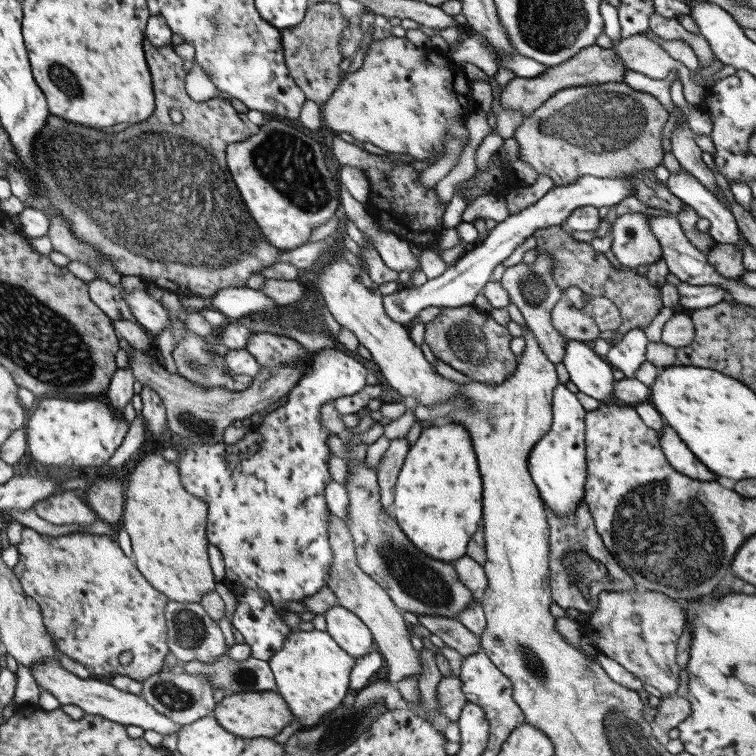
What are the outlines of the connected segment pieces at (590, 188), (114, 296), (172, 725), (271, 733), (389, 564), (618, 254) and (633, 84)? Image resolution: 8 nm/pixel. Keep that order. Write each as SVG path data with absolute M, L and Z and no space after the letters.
M579 176L573 184L567 186L555 186L549 192L545 192L535 204L531 204L529 208L521 210L519 214L513 214L509 218L505 218L503 222L499 222L483 240L481 246L477 246L471 252L463 252L463 256L449 266L443 276L437 276L433 280L427 280L423 286L419 288L401 288L397 290L393 296L383 296L383 308L385 314L389 314L389 318L393 318L395 322L403 324L403 326L411 326L413 320L419 316L419 312L427 306L437 306L437 308L461 308L461 306L473 306L477 294L485 288L485 284L491 280L491 272L497 264L501 264L519 244L523 244L529 236L533 236L537 230L545 230L551 226L559 226L563 224L569 214L577 208L583 206L611 206L617 204L619 200L623 200L625 196L631 196L633 188L629 184L625 184L619 178L595 178L595 176Z
M91 280L87 284L87 294L91 298L91 302L111 320L133 320L129 306L125 304L123 296L119 296L117 288L109 286L109 282L103 280Z
M47 662L45 666L33 666L31 670L35 682L39 684L41 690L47 690L49 694L53 694L57 698L57 702L61 706L77 706L81 708L85 714L95 714L101 716L105 720L117 722L121 726L139 726L143 730L153 730L159 732L161 736L165 734L179 734L181 732L181 724L173 722L171 718L167 718L165 714L159 714L153 706L149 706L141 696L131 694L131 692L123 692L111 684L103 684L99 680L83 680L73 676L71 672L67 672L65 668L61 668L55 662Z
M235 692L225 696L213 708L213 718L217 724L239 738L275 738L289 722L295 720L285 700L277 692Z
M351 460L351 478L345 484L345 490L349 498L347 528L353 536L357 566L387 592L391 602L401 612L459 620L459 614L467 610L467 606L473 606L477 598L459 580L451 564L443 564L421 554L417 548L413 548L407 536L401 534L395 518L391 514L383 514L379 506L377 472L367 468L363 462Z
M623 214L613 222L611 252L621 266L631 268L663 258L661 244L641 214Z
M627 70L627 72L623 74L623 84L629 86L629 90L655 96L655 98L663 104L663 108L665 108L667 112L671 112L671 108L675 106L671 94L669 94L669 86L671 86L671 82L675 80L673 74L675 74L675 70L671 70L671 74L669 74L665 80L651 80L651 78L647 78L647 76L639 74L639 72Z

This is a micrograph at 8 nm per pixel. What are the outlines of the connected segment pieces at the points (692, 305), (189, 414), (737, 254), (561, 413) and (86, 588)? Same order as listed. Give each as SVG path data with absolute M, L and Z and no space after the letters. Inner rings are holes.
M679 284L677 286L677 294L679 294L679 302L677 302L677 310L683 312L691 312L691 310L699 310L699 308L709 308L715 306L723 300L727 300L727 290L723 286L691 286L691 284Z
M119 340L119 350L123 350L127 354L127 362L129 368L133 372L135 382L139 382L143 388L151 388L159 394L159 398L163 400L165 412L167 412L167 428L173 434L179 434L185 440L197 442L197 444L213 444L213 442L223 442L223 430L227 426L233 424L233 420L243 420L245 416L251 414L263 414L263 410L275 402L281 396L287 396L293 386L301 380L303 374L307 374L307 370L311 368L311 356L297 356L293 362L279 362L275 366L261 366L257 376L253 378L253 384L245 390L245 392L227 392L223 388L201 388L195 386L183 378L179 378L179 374L167 374L163 370L163 366L159 366L159 362L155 360L155 356L133 350L129 346L127 340Z
M715 242L711 246L711 250L707 252L705 260L707 260L707 264L717 274L721 274L725 278L735 278L735 276L739 276L739 274L745 272L745 268L741 264L741 256L743 256L741 250L743 248L737 242L725 242L725 244Z
M559 384L553 392L553 422L545 438L533 446L529 454L529 474L541 496L545 508L559 520L577 514L577 508L585 504L585 480L587 480L587 456L585 456L585 410L579 406L573 392Z
M23 528L21 542L17 544L17 564L13 568L23 592L31 596L43 614L43 626L53 640L55 648L61 650L71 660L83 664L91 674L99 676L129 676L143 682L151 674L161 672L161 664L169 654L167 648L167 628L165 628L165 606L169 598L155 590L143 574L135 568L133 560L127 558L119 544L111 536L93 534L69 534L69 536L41 536L31 528ZM127 650L131 652L131 662L121 666L117 656Z

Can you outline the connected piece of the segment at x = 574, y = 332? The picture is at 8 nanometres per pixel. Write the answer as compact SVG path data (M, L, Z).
M561 298L551 310L551 326L565 338L591 344L597 338L599 328L581 310L573 308L567 298Z

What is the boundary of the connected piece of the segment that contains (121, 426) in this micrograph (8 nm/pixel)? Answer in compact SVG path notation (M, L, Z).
M47 398L37 404L29 420L23 424L27 434L27 448L31 456L47 466L101 466L107 464L111 454L119 448L129 422L123 416L117 416L105 398L99 400L57 400Z

